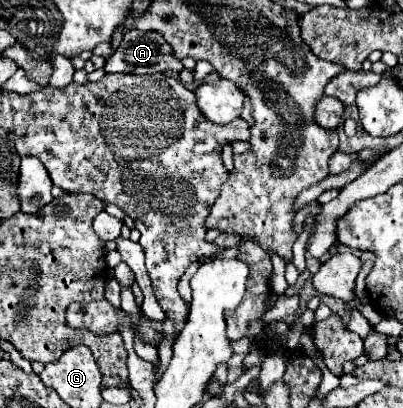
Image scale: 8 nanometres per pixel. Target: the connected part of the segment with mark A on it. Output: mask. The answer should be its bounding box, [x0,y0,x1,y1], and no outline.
[105,30,183,74]

